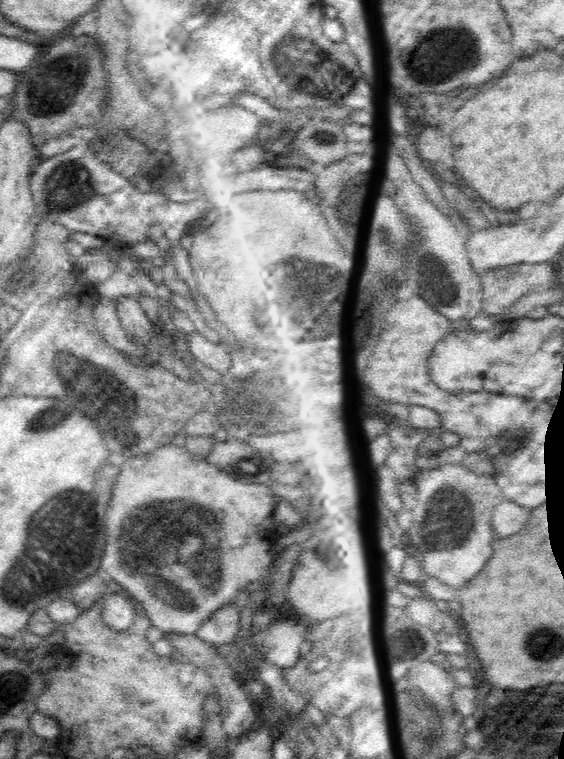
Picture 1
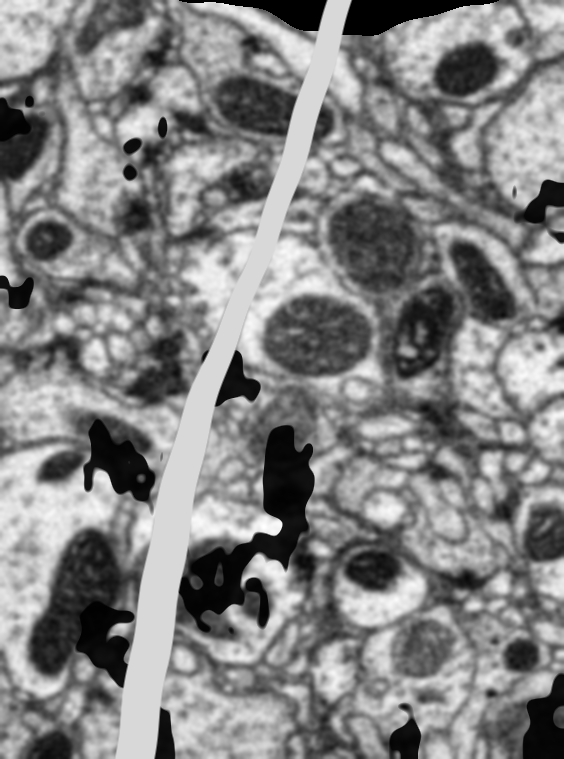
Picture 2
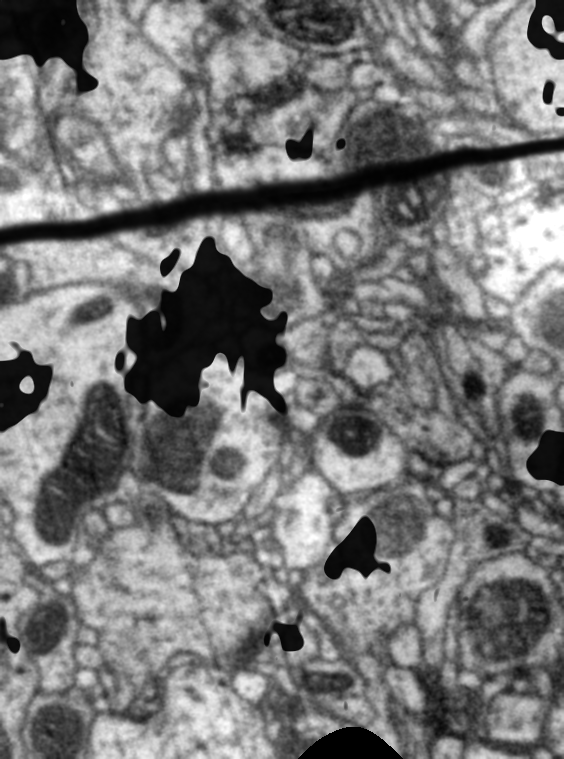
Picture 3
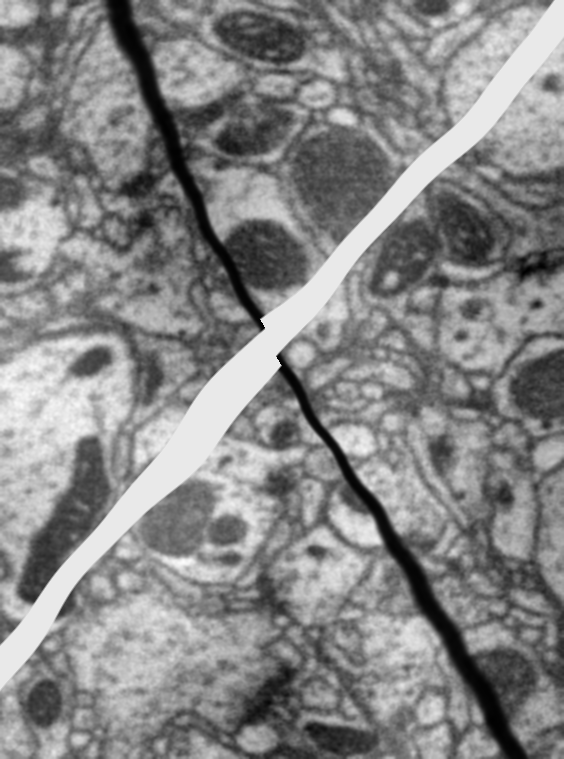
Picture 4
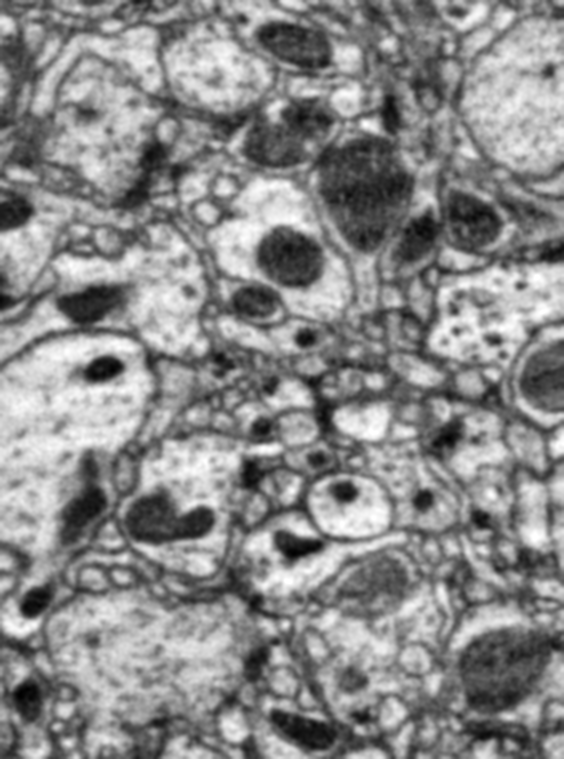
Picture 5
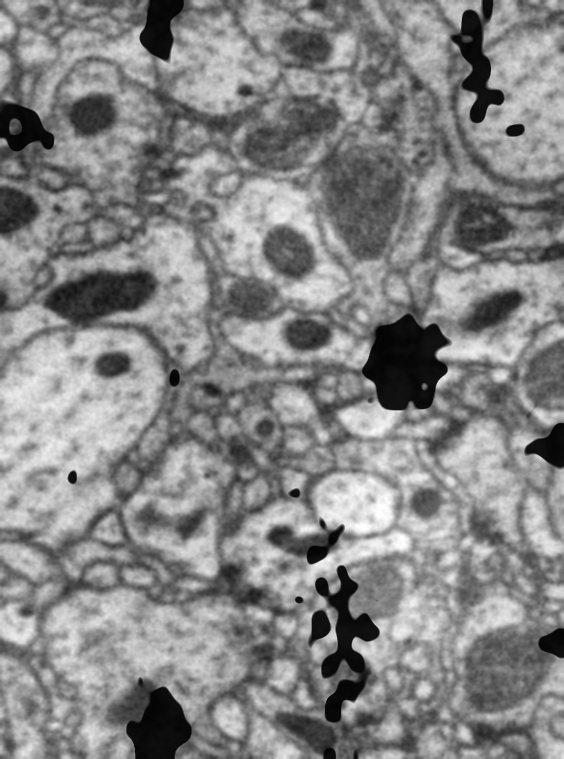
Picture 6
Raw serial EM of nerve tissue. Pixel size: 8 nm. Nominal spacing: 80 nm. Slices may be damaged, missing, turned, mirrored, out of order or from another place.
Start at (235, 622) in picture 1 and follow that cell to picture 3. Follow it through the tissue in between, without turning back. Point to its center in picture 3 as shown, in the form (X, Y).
(260, 502)

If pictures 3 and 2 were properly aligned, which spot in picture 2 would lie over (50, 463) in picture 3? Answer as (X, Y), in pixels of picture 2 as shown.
(41, 607)

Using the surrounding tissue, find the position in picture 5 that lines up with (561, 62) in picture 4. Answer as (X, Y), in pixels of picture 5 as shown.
(558, 50)

